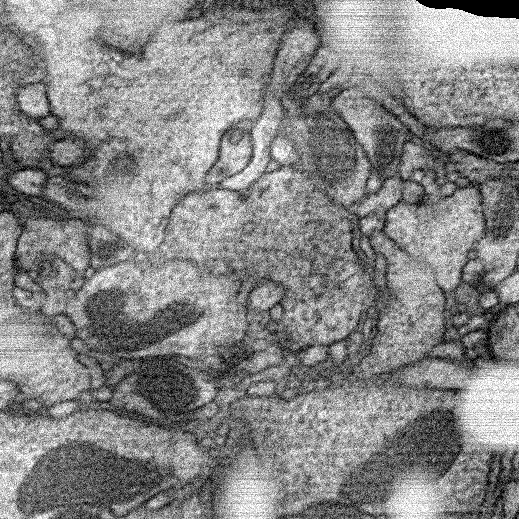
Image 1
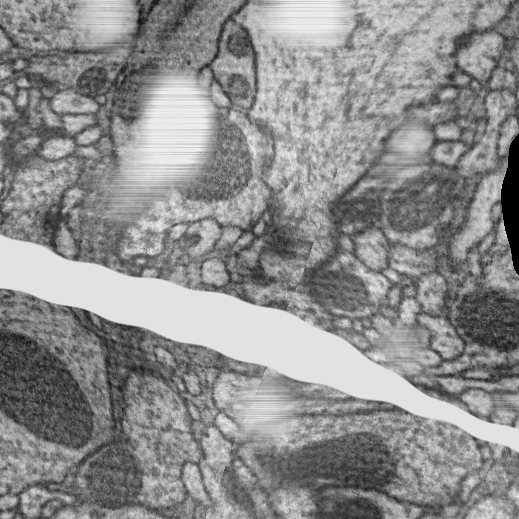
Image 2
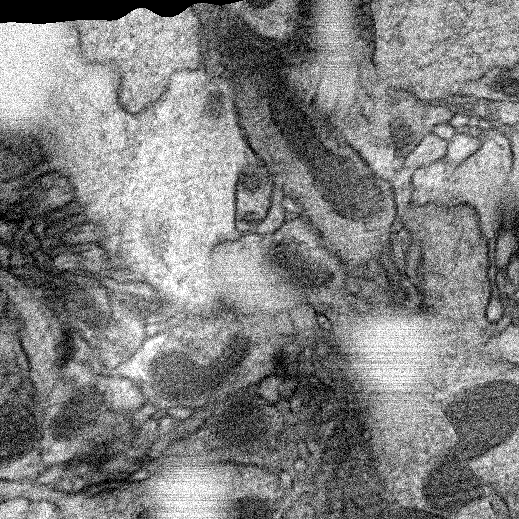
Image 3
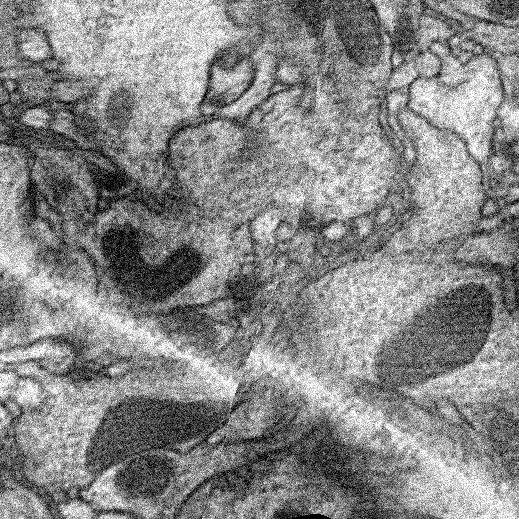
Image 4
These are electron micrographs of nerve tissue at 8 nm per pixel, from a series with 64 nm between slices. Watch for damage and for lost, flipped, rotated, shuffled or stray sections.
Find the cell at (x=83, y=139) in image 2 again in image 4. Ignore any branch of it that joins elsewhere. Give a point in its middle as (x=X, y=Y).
(x=403, y=76)

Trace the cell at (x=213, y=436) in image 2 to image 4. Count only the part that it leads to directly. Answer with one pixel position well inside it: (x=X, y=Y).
(x=149, y=481)

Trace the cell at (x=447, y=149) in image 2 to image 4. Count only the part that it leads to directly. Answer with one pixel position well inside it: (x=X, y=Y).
(x=38, y=117)

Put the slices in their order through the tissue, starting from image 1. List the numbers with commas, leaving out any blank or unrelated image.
1, 4, 3, 2

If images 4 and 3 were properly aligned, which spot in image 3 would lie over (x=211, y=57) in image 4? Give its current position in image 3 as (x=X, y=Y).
(x=236, y=180)

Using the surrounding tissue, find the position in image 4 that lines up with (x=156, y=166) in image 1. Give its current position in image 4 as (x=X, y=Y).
(x=150, y=100)

